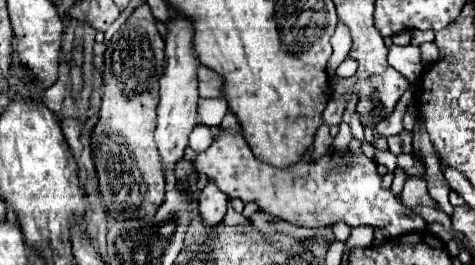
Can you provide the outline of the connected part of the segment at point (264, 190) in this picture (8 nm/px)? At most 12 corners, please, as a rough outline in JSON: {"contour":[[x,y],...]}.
{"contour":[[221,129],[195,167],[229,197],[315,229],[427,227],[351,149],[277,169]]}

